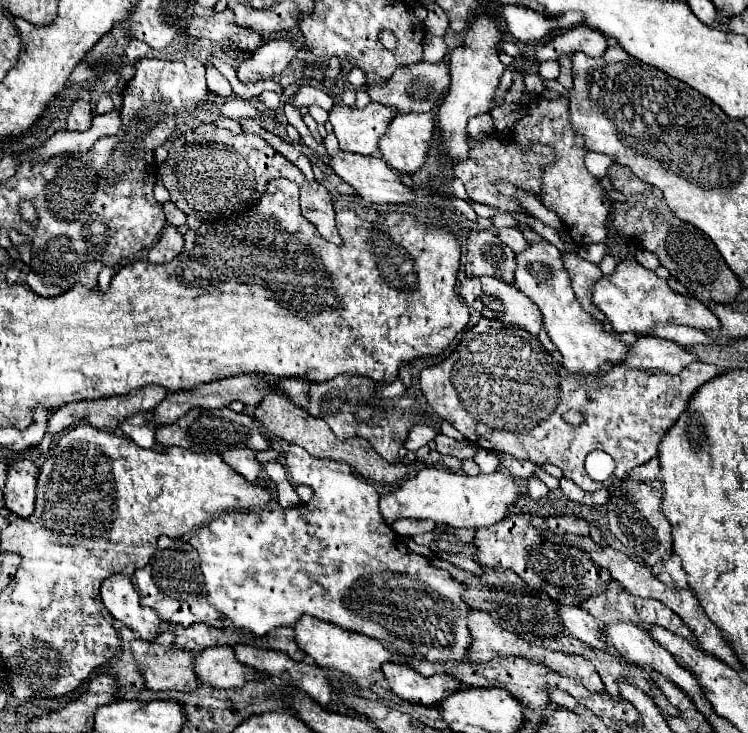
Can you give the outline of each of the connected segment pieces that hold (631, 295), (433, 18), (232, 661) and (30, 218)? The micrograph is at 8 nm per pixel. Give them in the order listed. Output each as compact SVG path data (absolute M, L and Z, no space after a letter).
M635 258L621 260L611 276L601 276L593 284L593 304L609 318L615 332L633 332L633 334L649 334L649 330L657 322L673 322L691 326L697 330L719 328L717 316L693 296L681 296L673 292L667 280L659 278L653 270L641 266Z
M429 4L425 6L427 8L427 20L425 20L425 26L427 30L433 34L433 36L443 36L447 30L449 30L449 24L447 24L447 16L443 14L443 10L437 6L437 4Z
M229 646L197 650L193 656L193 670L199 682L211 684L213 688L239 688L255 680L255 670L241 664Z
M21 201L19 207L20 214L26 222L29 222L30 224L37 224L38 222L37 214L31 202Z

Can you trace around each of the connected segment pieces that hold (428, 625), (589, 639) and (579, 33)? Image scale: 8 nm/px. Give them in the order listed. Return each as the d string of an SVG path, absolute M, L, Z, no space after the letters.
M289 446L285 460L293 482L307 484L313 490L311 502L293 508L227 512L199 526L197 532L189 536L189 544L199 552L209 604L225 614L237 628L251 630L255 636L265 636L277 626L295 626L301 614L309 614L339 628L385 640L391 652L403 656L429 662L463 660L469 648L465 622L469 608L461 600L463 586L457 584L449 572L433 568L425 556L407 552L403 540L393 534L379 512L375 486L355 476L349 464L315 458L301 446Z
M557 604L557 614L561 616L563 628L579 638L585 640L589 646L595 646L599 650L607 650L609 646L601 640L601 622L597 622L589 612L585 612L581 606L569 606L569 604Z
M577 26L573 30L567 30L553 38L547 44L541 44L535 48L535 60L557 60L561 56L573 56L575 52L585 52L589 56L601 56L607 50L605 36L593 28Z

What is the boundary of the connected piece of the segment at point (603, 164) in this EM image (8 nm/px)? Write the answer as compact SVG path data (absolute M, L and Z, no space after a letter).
M587 152L585 164L587 164L587 170L589 170L595 178L605 178L609 166L613 164L613 160L611 160L607 154L601 154L601 152Z

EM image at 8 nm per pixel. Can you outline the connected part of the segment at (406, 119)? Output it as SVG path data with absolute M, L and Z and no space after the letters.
M431 112L397 114L379 140L383 160L397 172L413 174L427 158L433 130L435 122Z

